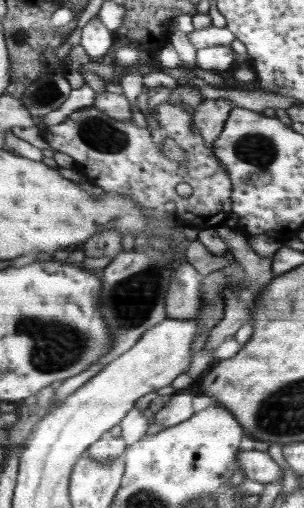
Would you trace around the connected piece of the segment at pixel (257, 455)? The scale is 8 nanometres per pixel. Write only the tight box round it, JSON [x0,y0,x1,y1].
[239,449,284,484]

